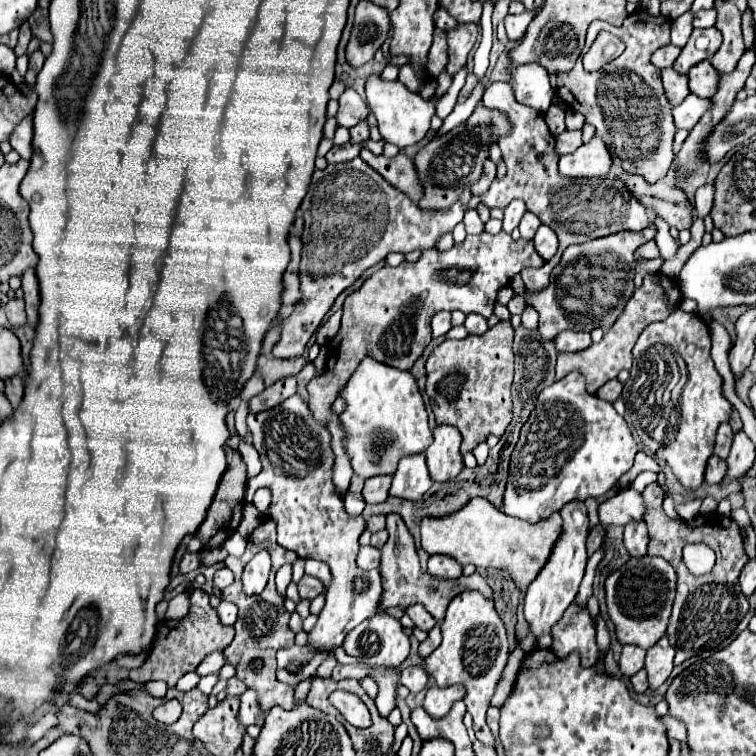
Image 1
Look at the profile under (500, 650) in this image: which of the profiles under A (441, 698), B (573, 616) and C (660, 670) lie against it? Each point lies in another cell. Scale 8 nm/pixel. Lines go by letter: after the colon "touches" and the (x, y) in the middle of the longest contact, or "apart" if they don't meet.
A: touches (452, 685)
B: apart
C: apart

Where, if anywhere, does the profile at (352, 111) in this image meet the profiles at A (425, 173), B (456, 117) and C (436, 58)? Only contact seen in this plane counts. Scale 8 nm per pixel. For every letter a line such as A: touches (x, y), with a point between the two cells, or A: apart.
A: apart
B: apart
C: apart

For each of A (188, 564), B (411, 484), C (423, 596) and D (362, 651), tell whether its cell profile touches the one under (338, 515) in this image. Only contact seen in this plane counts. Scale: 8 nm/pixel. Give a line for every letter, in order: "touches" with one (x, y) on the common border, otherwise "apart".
A: apart
B: apart
C: touches (381, 592)
D: touches (357, 626)

